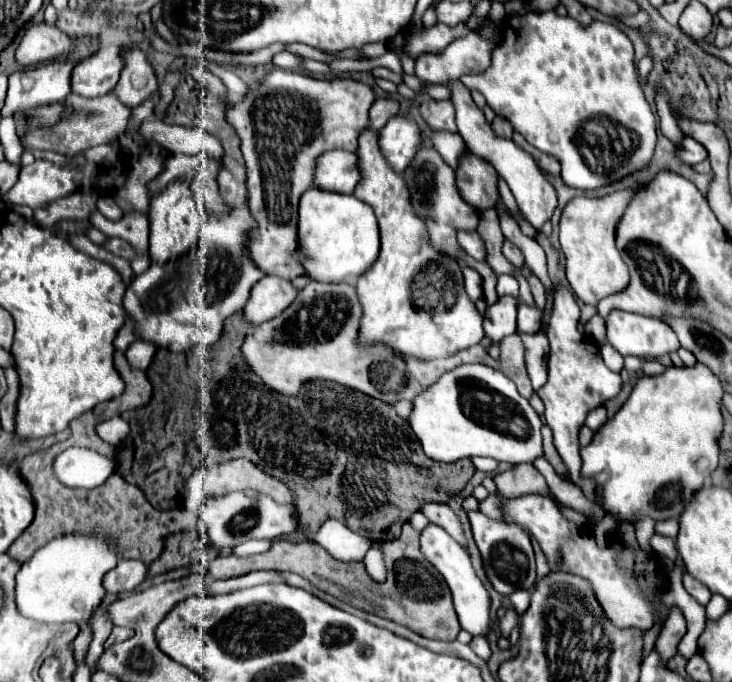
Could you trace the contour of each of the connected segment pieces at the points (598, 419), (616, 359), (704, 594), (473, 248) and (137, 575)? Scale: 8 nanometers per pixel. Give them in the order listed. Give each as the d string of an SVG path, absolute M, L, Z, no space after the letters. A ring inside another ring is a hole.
M601 405L601 407L595 407L595 409L589 411L589 415L587 415L587 419L585 419L585 425L591 427L591 431L597 431L605 421L607 421L607 411L605 411L605 407Z
M605 343L603 347L601 347L601 357L605 359L605 365L611 369L611 371L621 371L623 369L623 357L621 355L617 355L617 351L615 349L609 349L609 343Z
M685 575L685 577L683 577L683 585L685 585L685 589L687 589L701 605L707 605L707 601L711 599L711 591L709 591L703 583L697 583L697 579L693 579L691 575Z
M459 231L457 239L461 247L467 251L467 255L471 255L473 259L485 257L485 243L477 231Z
M119 561L117 567L105 573L103 587L107 593L133 591L147 577L147 565L141 561Z

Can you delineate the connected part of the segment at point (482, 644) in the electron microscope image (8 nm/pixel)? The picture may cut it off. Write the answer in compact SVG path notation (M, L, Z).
M473 637L471 643L469 643L469 647L471 647L471 649L475 651L475 655L479 655L483 661L487 661L489 655L491 655L491 649L489 649L485 637Z

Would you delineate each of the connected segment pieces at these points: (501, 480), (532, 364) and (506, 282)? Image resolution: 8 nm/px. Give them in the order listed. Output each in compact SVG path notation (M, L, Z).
M527 463L515 465L509 471L497 473L493 477L497 491L505 497L517 497L517 495L525 495L525 493L545 493L545 495L552 495L543 475Z
M537 331L535 335L521 335L525 347L527 347L527 371L529 371L529 379L533 383L533 389L537 391L539 387L545 385L547 379L547 367L545 367L545 359L549 355L549 343L547 337Z
M499 275L497 277L497 295L511 295L515 299L519 299L519 283L513 275Z

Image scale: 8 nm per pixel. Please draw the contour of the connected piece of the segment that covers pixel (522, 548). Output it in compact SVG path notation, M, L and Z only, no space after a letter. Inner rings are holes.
M469 511L467 515L471 521L473 539L477 543L481 559L483 559L485 575L491 581L493 589L501 595L509 595L517 589L531 589L537 577L535 577L535 555L533 555L529 535L517 525L493 521L493 519L481 515L479 511Z

